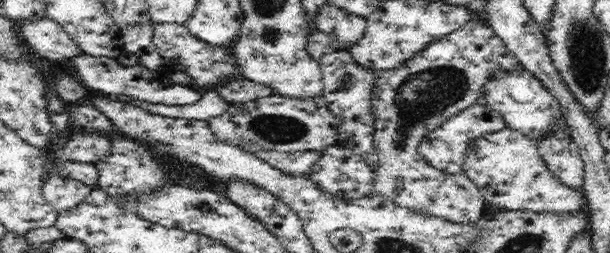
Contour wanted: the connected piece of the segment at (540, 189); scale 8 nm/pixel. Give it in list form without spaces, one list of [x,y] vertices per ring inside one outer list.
[[[507,126],[475,138],[467,144],[464,172],[483,190],[486,204],[506,210],[570,213],[585,206],[582,188],[568,186],[551,172],[537,149],[536,140]]]

